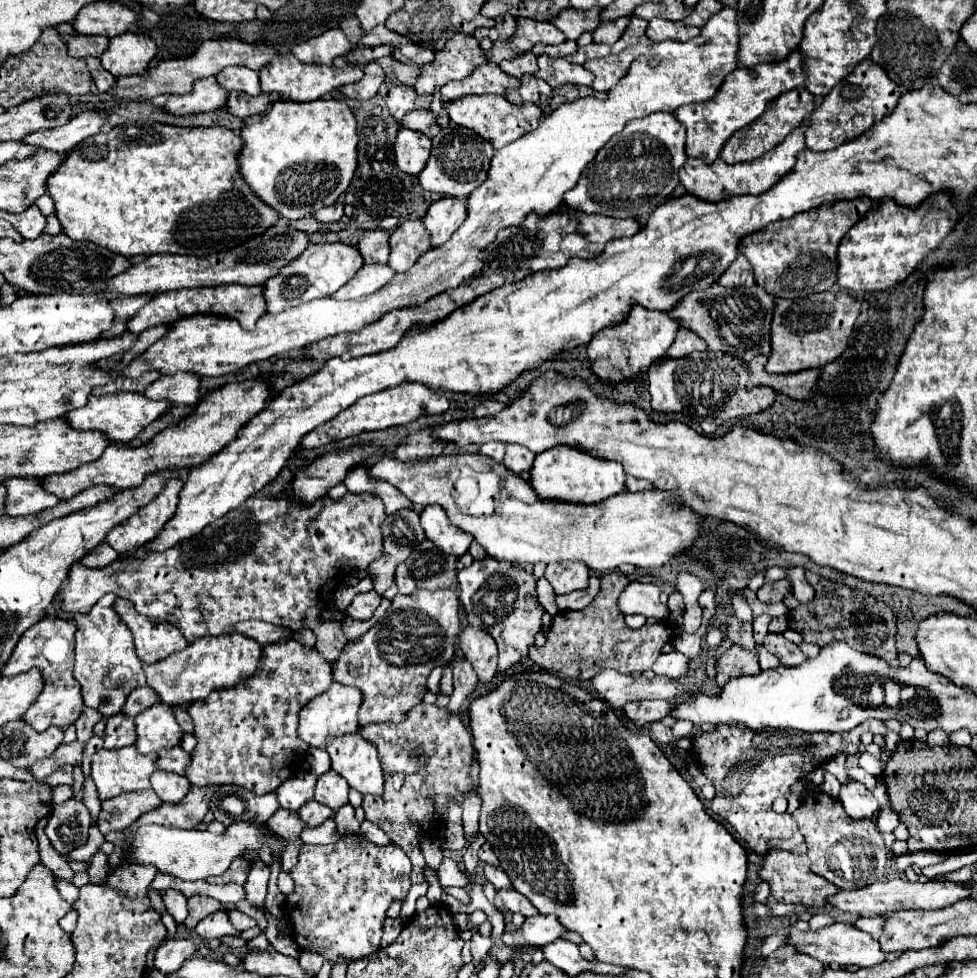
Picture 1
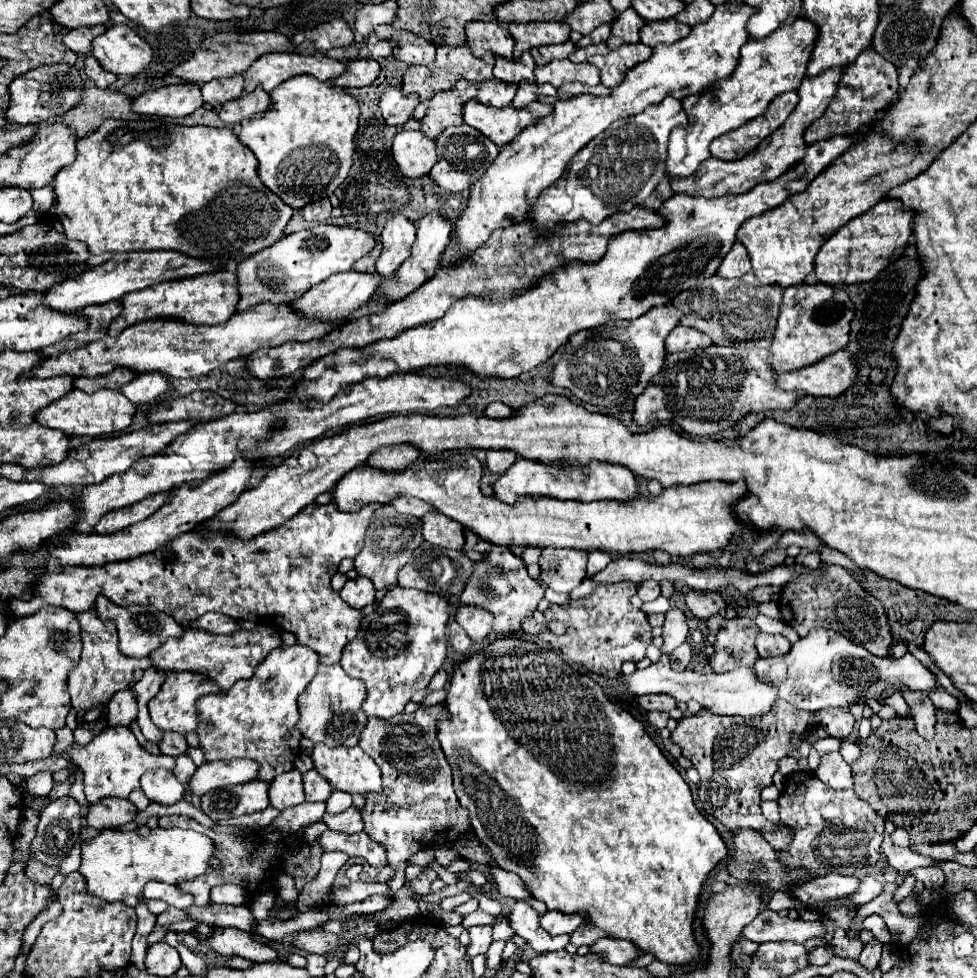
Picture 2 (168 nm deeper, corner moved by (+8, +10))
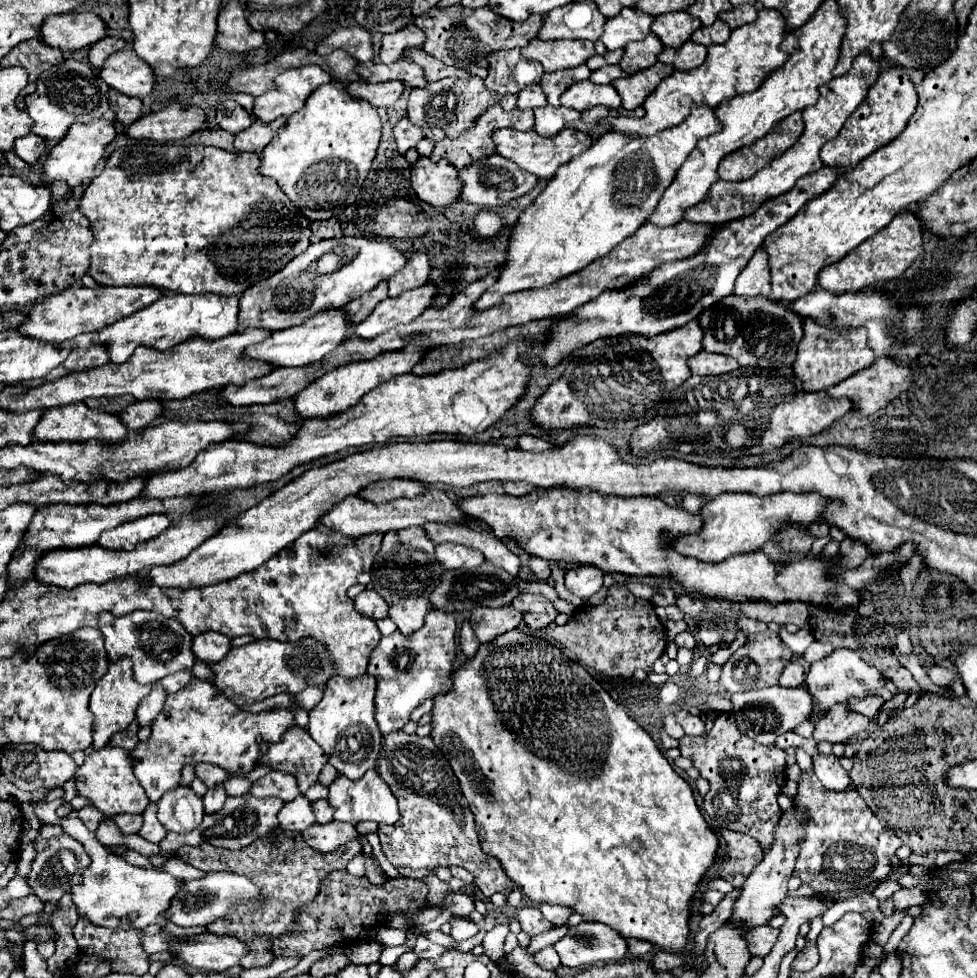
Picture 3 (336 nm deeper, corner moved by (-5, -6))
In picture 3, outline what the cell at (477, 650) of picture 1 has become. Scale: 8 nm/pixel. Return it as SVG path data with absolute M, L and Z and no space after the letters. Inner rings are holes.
M512 606L476 608L472 610L470 624L480 642L490 642L500 634L518 628L522 624L522 612L516 612Z

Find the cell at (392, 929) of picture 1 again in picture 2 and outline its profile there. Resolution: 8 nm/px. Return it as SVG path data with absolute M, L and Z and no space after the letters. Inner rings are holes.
M445 704L421 708L417 714L401 712L391 720L369 716L359 736L363 750L383 772L383 790L379 794L365 796L361 814L365 832L371 840L385 844L389 866L395 868L395 876L387 880L387 896L395 896L395 892L403 886L405 868L409 866L409 858L415 852L451 842L471 828L467 810L455 796L451 766L447 764L447 758L443 756L441 744L437 740L439 720L447 720Z

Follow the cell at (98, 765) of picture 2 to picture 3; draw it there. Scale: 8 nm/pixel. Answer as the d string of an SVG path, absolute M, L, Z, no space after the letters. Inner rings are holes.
M112 746L90 752L84 764L76 770L76 796L90 800L90 804L102 810L106 816L116 816L122 812L144 812L150 800L132 772L132 760L128 754L128 750Z

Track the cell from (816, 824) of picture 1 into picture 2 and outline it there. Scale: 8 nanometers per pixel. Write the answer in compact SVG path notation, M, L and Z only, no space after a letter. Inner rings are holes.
M797 772L787 778L785 792L777 802L781 808L781 822L795 828L793 842L787 850L779 852L781 864L787 868L805 866L815 876L837 872L863 878L873 874L881 860L885 818L881 818L853 790L837 792L819 778Z

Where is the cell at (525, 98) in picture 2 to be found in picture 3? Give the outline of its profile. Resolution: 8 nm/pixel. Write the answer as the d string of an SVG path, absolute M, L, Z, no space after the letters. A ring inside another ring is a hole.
M550 104L544 106L544 108L536 108L534 116L536 116L534 130L540 136L556 136L556 132L560 132L566 126L562 112L556 110L556 108L552 108Z

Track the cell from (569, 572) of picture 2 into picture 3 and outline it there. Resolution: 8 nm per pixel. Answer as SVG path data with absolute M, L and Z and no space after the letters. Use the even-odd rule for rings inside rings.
M574 566L566 572L566 588L582 598L588 600L592 594L596 594L602 588L602 572L596 566Z

